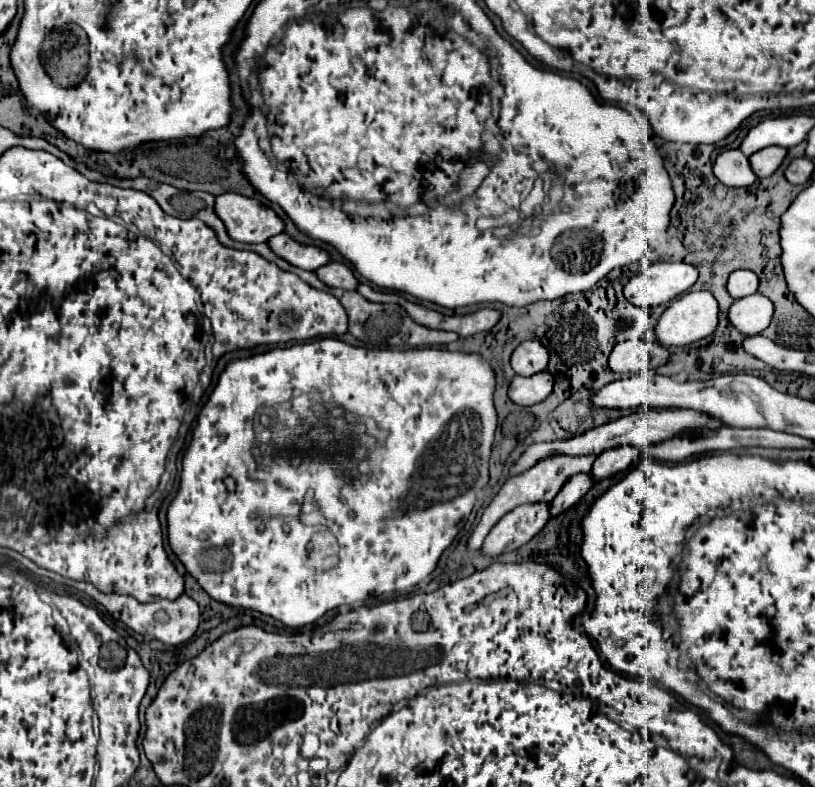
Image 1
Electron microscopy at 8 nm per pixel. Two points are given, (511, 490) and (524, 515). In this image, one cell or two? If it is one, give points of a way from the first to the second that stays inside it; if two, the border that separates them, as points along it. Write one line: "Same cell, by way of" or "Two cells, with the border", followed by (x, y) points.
Two cells, with the border (480, 550), (491, 528), (503, 516), (506, 516), (507, 512), (523, 504), (549, 503)

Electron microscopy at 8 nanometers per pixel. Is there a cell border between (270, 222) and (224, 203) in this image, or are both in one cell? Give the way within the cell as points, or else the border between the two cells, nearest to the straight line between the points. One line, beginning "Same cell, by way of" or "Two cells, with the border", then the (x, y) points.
Same cell, by way of (260, 221), (249, 208)

